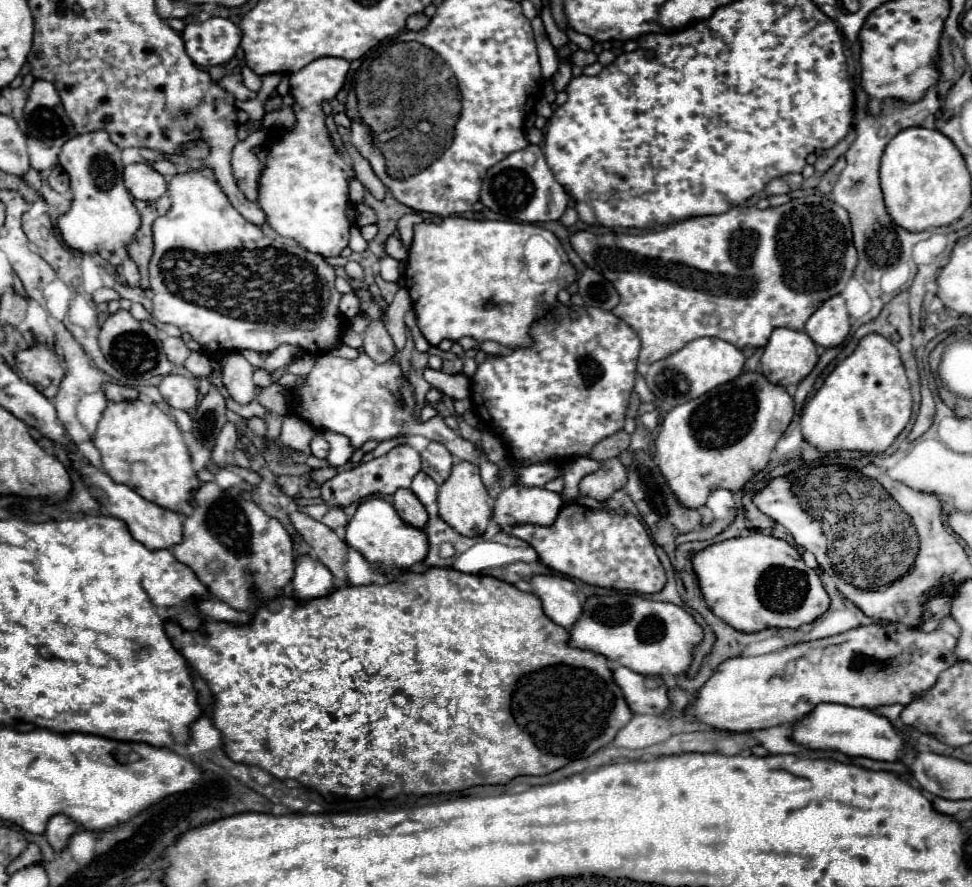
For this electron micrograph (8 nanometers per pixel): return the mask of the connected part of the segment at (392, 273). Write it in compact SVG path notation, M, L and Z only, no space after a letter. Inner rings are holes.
M385 257L381 261L381 277L389 283L397 283L403 277L403 273L399 269L399 261L395 261L393 257Z

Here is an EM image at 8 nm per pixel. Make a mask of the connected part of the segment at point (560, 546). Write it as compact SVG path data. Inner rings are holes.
M565 505L551 527L515 525L511 527L511 535L529 543L537 551L541 563L551 571L581 579L595 587L651 595L659 593L667 583L653 541L633 515L611 515L581 505Z

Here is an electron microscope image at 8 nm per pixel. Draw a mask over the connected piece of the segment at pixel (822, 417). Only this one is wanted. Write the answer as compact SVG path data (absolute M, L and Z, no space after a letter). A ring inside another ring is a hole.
M871 333L861 339L853 355L843 359L829 373L823 387L813 395L813 399L807 401L801 415L801 433L805 441L815 449L819 449L821 453L833 453L843 449L861 451L861 453L883 453L909 423L911 405L913 405L913 399L909 391L909 381L907 381L905 367L901 363L897 347L885 337Z

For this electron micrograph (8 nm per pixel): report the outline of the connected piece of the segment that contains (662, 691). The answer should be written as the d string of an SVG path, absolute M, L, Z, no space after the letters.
M615 667L613 679L623 689L627 705L633 713L665 715L671 711L671 699L667 697L669 687L661 677L641 675L627 667Z

